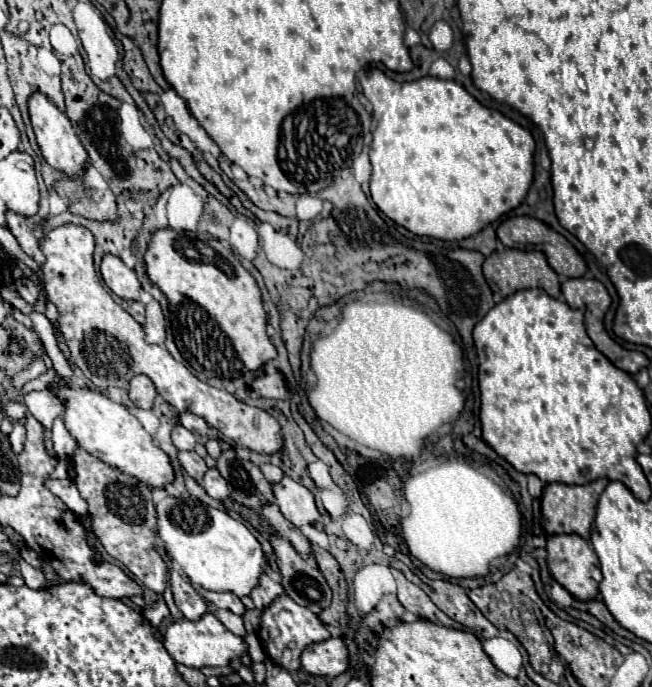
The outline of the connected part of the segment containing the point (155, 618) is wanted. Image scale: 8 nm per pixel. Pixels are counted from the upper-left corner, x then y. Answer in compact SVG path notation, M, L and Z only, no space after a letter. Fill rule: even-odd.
M157 601L151 609L143 611L143 617L145 617L153 627L159 627L159 623L161 623L163 619L170 617L170 611L163 601Z

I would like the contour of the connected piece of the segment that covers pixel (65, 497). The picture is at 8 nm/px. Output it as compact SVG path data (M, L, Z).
M55 479L55 481L49 481L47 487L49 487L57 497L61 497L61 501L63 501L73 513L77 513L77 515L81 515L81 517L87 515L87 501L83 501L83 497L79 495L79 491L77 491L77 487L75 487L73 481L69 481L69 479L63 479L63 481L61 481L61 479Z

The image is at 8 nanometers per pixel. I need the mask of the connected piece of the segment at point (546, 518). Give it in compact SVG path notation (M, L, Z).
M597 479L587 485L563 485L563 483L549 483L543 489L541 497L541 515L543 515L543 527L549 535L557 533L577 533L585 539L589 539L591 525L595 519L595 505L601 495L601 491L607 487L609 479Z

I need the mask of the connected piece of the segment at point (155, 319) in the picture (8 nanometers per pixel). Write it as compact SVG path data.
M153 299L147 305L147 317L145 317L145 341L149 344L163 345L166 339L166 327L168 321L161 305Z

